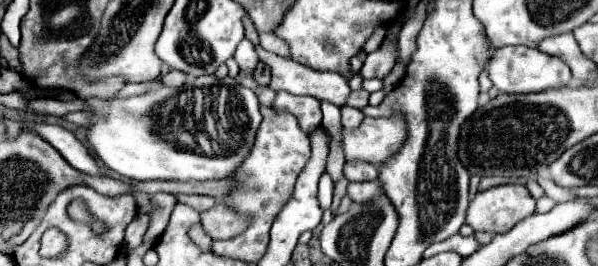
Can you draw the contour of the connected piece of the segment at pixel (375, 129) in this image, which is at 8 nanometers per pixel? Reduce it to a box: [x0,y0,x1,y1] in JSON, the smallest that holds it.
[341,118,407,164]

